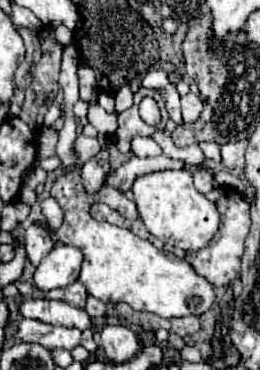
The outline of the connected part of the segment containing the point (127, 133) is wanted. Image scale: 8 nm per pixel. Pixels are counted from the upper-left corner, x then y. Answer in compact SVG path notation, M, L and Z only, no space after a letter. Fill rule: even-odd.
M141 87L141 89L135 93L133 99L135 99L133 105L131 105L127 111L119 113L119 127L117 127L117 133L115 133L115 147L117 147L121 153L131 151L131 139L133 139L133 137L137 137L137 135L141 135L141 137L151 137L155 131L165 129L165 123L167 123L167 119L169 119L169 115L167 115L165 109L163 109L163 107L165 107L163 97L161 97L161 93L157 93L155 89L145 89L145 87ZM145 95L155 97L157 103L159 103L159 107L161 107L163 119L161 119L161 123L155 125L155 127L147 125L147 123L139 117L139 111L137 111L137 107L139 107L139 103L141 103L141 99L143 99Z

